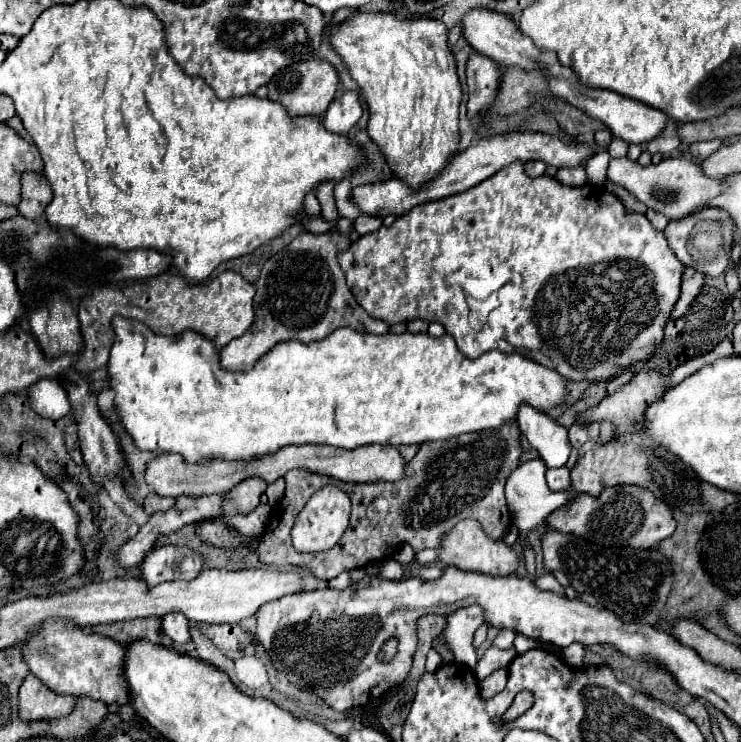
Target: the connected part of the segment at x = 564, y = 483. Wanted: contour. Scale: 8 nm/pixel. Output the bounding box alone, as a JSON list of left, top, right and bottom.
[546,465,572,491]

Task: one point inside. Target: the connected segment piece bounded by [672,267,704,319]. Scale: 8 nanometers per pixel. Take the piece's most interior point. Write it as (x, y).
(692, 281)

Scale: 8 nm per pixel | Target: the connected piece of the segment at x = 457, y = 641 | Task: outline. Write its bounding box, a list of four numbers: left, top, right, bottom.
[442,605,484,669]

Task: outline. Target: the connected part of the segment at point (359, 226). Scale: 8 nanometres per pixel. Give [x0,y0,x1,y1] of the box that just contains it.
[354,215,382,235]

